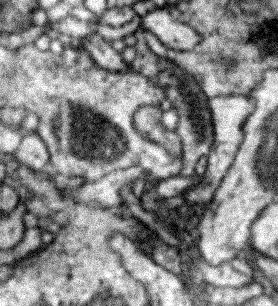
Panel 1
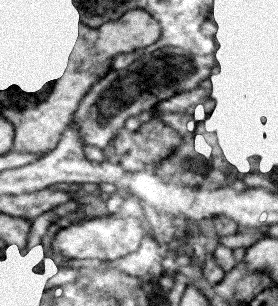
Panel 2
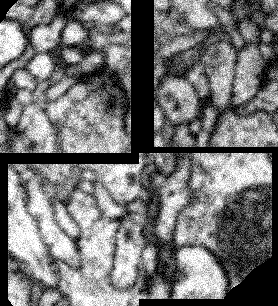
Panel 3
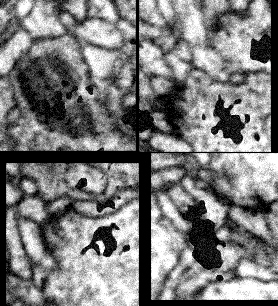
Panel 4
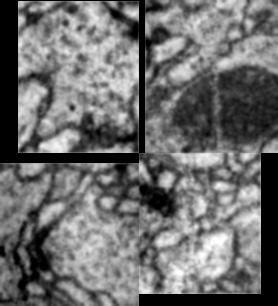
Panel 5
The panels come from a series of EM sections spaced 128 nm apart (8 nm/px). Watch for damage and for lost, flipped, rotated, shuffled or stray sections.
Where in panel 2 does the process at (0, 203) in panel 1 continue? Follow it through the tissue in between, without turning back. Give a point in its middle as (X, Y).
(224, 258)

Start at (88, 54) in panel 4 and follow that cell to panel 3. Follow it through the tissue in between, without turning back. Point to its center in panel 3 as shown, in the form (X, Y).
(41, 67)

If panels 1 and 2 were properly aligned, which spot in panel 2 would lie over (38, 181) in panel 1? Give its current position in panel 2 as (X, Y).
(206, 232)

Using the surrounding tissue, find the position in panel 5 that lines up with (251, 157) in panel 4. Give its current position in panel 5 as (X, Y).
(86, 250)

